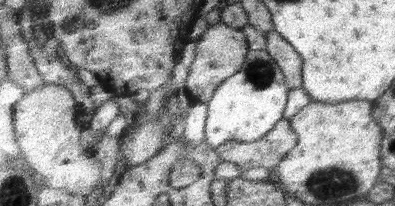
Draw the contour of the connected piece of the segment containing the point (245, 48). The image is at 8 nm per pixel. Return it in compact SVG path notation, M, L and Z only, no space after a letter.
M224 21L211 26L211 29L198 41L196 58L190 67L185 87L190 101L209 103L222 83L243 69L251 50L250 39L242 28L231 27Z

